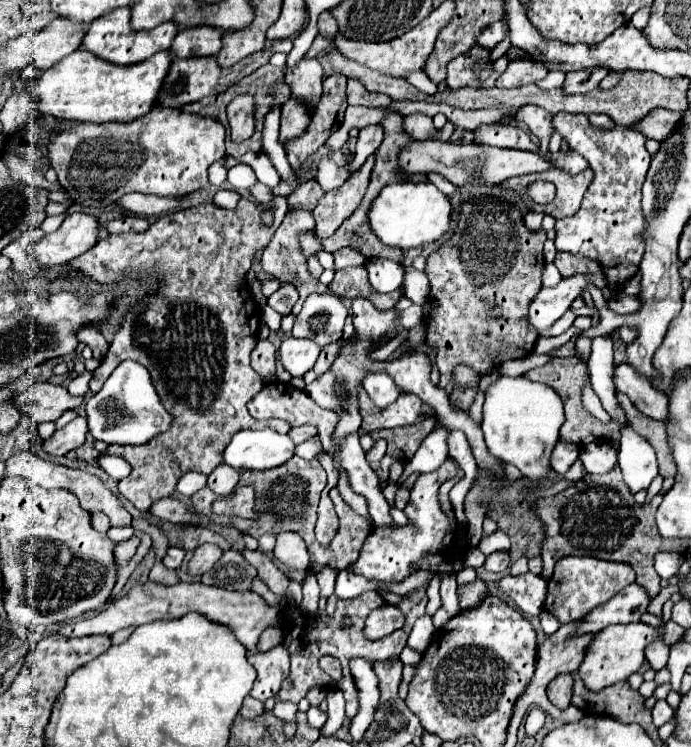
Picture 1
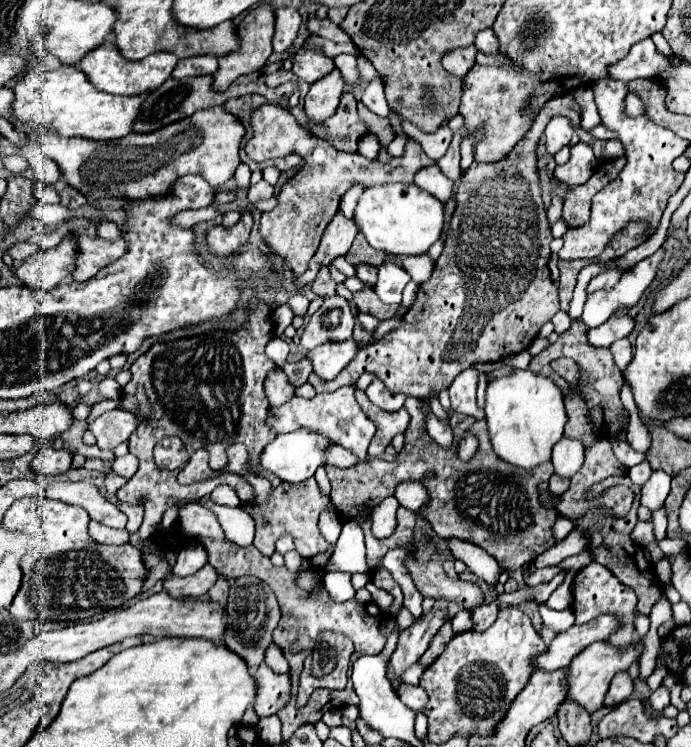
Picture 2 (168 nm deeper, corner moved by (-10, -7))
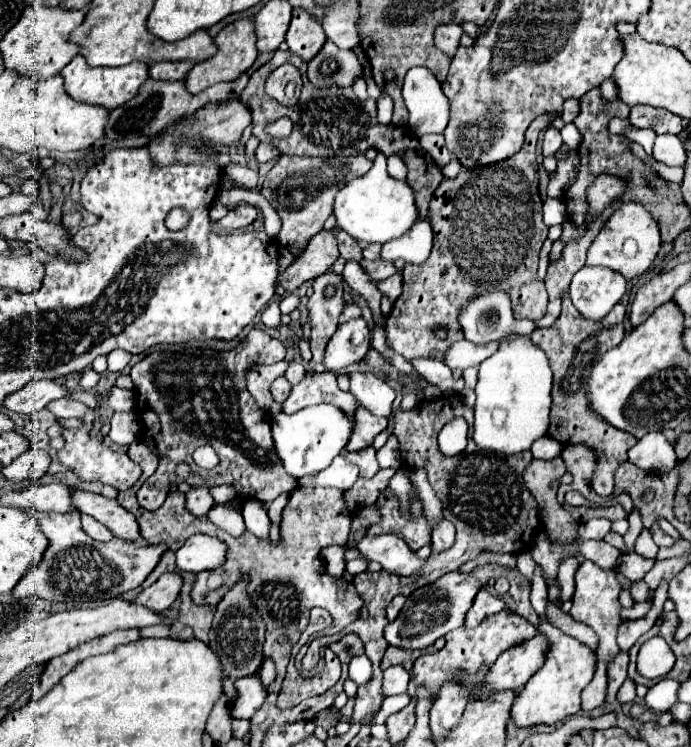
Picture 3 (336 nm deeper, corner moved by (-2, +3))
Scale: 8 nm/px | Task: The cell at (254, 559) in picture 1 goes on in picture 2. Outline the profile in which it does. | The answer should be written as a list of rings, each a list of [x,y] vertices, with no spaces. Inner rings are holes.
[[[200,502],[186,504],[180,510],[180,524],[186,536],[190,538],[212,538],[224,540],[224,532],[216,520],[216,514],[204,508]]]

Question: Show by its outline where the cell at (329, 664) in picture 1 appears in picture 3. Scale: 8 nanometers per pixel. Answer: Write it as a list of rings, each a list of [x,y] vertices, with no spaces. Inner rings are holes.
[[[326,648],[324,658],[326,658],[324,672],[320,672],[312,678],[300,676],[300,672],[290,662],[288,674],[282,682],[282,690],[280,690],[278,702],[276,702],[280,708],[292,708],[292,706],[300,704],[302,700],[306,700],[310,696],[324,694],[328,688],[332,688],[338,682],[338,678],[340,678],[340,660],[336,658],[336,654],[330,648]]]

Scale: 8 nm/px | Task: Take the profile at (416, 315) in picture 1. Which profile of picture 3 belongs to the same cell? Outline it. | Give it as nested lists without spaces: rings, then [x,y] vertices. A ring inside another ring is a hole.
[[[358,406],[356,414],[354,414],[354,430],[352,436],[348,440],[348,450],[362,450],[366,446],[372,446],[372,440],[386,430],[388,420],[380,418],[380,416],[372,416],[370,410],[364,410],[364,406]]]

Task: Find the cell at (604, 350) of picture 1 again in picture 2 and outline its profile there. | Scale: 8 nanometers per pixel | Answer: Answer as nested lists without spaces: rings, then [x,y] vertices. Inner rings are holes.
[[[652,472],[650,480],[642,486],[642,498],[640,498],[640,504],[650,508],[650,510],[658,510],[664,506],[664,500],[670,492],[670,476],[666,472]]]

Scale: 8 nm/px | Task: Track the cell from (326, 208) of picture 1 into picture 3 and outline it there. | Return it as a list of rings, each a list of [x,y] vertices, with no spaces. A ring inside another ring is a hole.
[[[338,226],[332,230],[320,230],[320,234],[310,238],[300,258],[296,258],[294,264],[278,278],[284,290],[296,290],[306,280],[316,278],[330,270],[332,262],[338,258],[338,246],[336,246],[338,230],[340,230]]]

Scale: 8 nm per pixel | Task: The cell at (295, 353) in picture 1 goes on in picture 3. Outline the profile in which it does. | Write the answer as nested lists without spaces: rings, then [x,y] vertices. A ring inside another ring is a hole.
[[[360,316],[338,326],[336,334],[328,340],[324,350],[324,368],[330,372],[340,372],[342,368],[360,362],[370,348],[370,328]]]

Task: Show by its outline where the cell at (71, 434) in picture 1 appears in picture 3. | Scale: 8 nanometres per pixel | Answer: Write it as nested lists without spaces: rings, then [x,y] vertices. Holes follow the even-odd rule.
[[[28,448],[20,454],[10,466],[4,468],[4,476],[8,480],[26,480],[26,478],[42,478],[48,472],[50,454],[40,448]]]

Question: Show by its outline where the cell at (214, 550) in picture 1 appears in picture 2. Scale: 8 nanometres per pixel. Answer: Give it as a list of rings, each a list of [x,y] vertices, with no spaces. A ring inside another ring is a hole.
[[[206,564],[200,572],[186,576],[186,578],[176,578],[174,574],[168,576],[164,580],[164,590],[176,600],[198,598],[198,596],[204,596],[216,580],[218,580],[218,576],[216,576],[214,568],[210,564]]]

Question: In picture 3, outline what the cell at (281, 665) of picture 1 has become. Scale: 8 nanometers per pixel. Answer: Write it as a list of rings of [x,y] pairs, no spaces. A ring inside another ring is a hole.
[[[258,674],[244,676],[234,682],[238,690],[238,698],[234,700],[234,706],[230,710],[232,718],[252,718],[256,710],[264,704],[264,698],[268,696],[268,688],[260,682]]]

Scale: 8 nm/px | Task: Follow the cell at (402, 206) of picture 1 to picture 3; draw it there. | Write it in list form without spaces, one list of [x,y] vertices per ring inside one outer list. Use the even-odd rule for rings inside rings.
[[[378,150],[378,156],[370,172],[366,172],[360,178],[354,178],[336,194],[336,224],[358,242],[386,244],[392,238],[400,238],[402,234],[406,234],[418,222],[418,208],[412,188],[406,180],[400,182],[392,178],[387,172],[386,162],[386,156]]]

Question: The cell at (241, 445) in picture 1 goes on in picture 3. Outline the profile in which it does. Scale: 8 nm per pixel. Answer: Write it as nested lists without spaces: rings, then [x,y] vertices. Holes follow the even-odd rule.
[[[318,404],[302,408],[294,414],[280,412],[272,422],[272,440],[284,470],[294,478],[302,478],[306,474],[324,470],[332,462],[332,458],[336,458],[344,450],[352,434],[352,426],[354,420],[346,418],[344,412],[338,410],[336,406]]]

